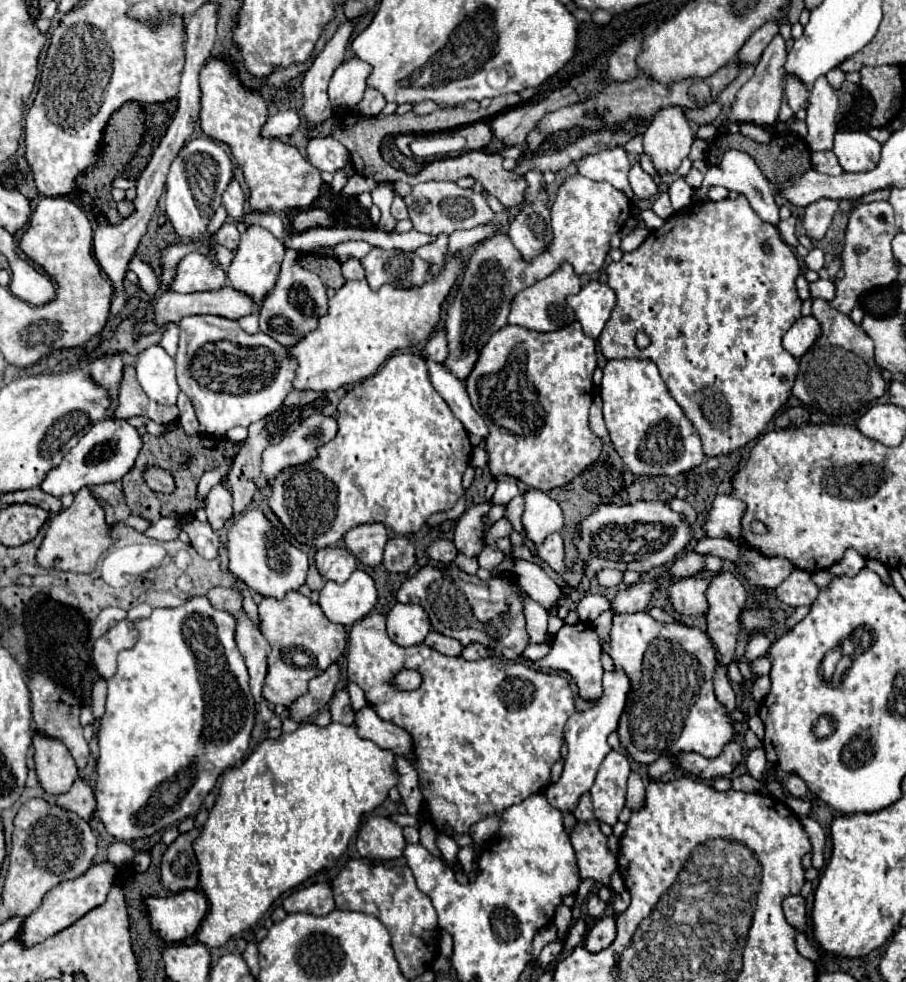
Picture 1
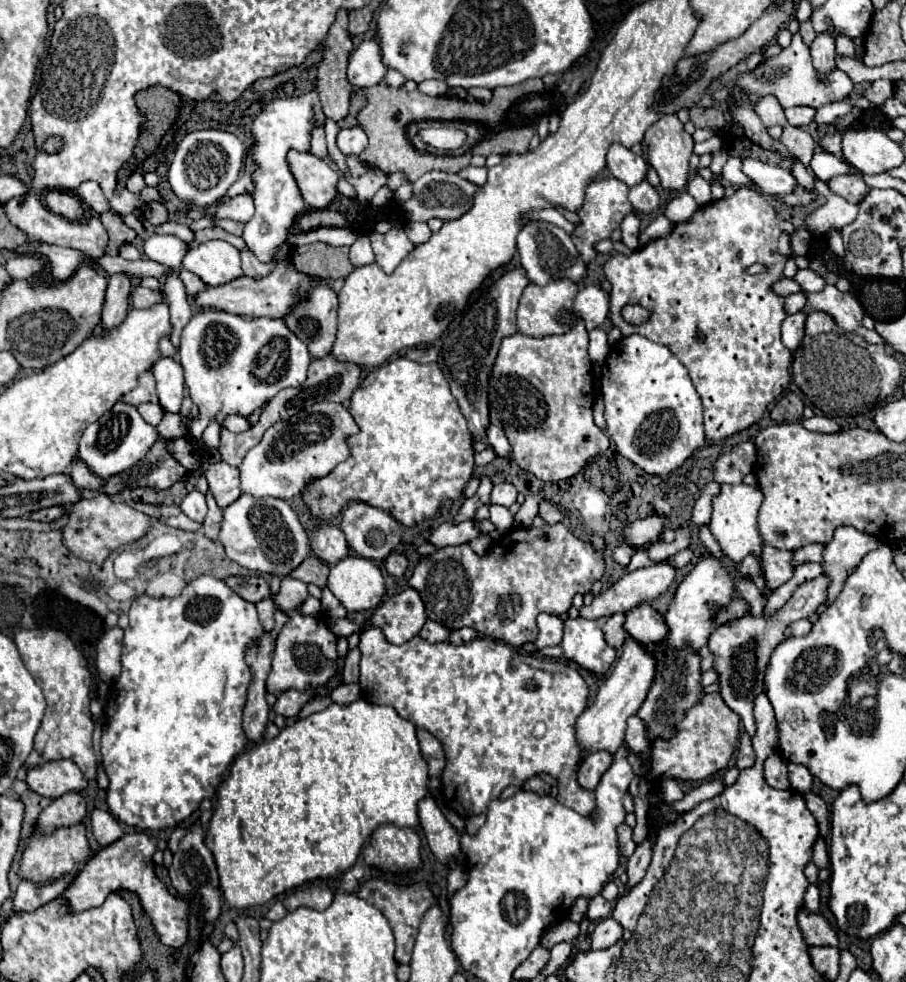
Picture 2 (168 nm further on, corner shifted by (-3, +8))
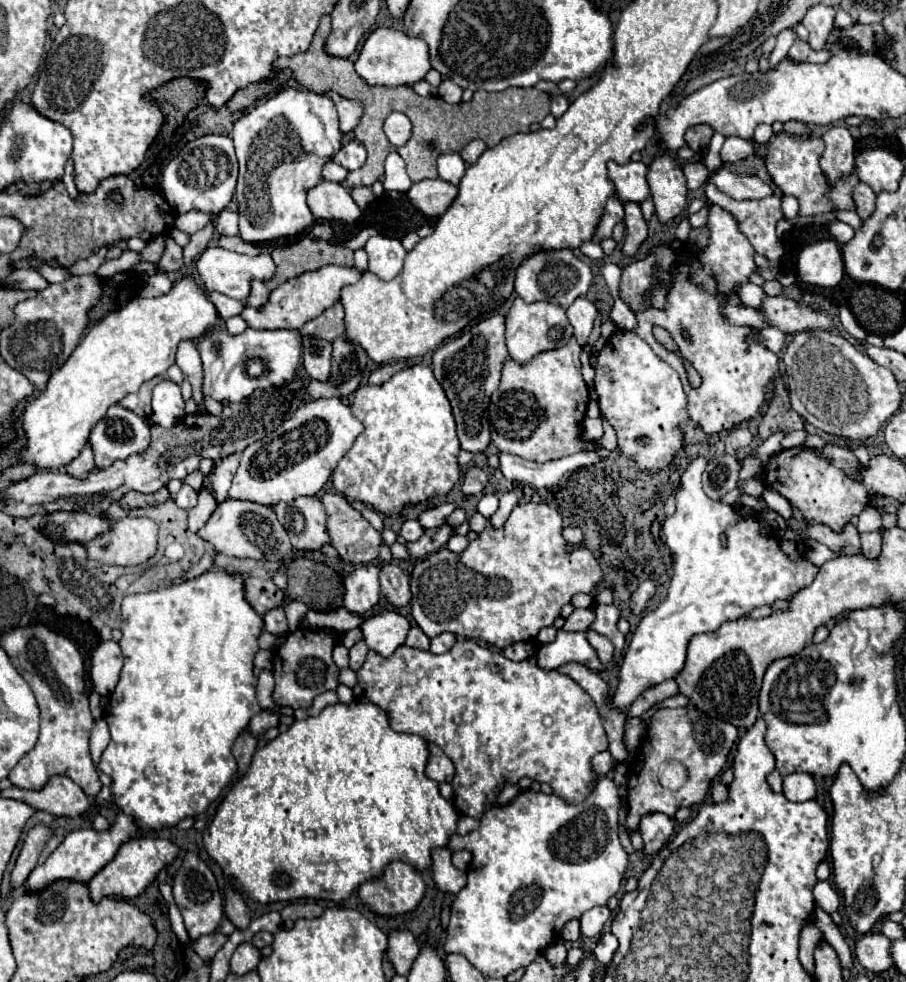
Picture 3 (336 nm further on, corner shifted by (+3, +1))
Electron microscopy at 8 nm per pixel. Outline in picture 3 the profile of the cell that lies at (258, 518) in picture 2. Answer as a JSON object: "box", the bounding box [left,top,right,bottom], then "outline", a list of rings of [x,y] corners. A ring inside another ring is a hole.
{"box":[196,499,292,561],"outline":[[[228,499],[218,503],[212,517],[206,525],[196,533],[204,541],[212,543],[214,549],[226,557],[236,559],[256,559],[256,561],[284,561],[292,553],[292,545],[286,529],[280,525],[272,507],[250,503],[250,501],[234,501]]]}

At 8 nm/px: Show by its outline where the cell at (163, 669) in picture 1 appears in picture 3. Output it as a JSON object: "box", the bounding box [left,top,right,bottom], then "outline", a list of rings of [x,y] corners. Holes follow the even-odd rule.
{"box":[98,571,264,831],"outline":[[[212,571],[212,573],[200,575],[196,579],[176,583],[176,585],[166,587],[166,589],[156,589],[150,593],[124,597],[124,601],[122,601],[122,627],[120,627],[122,629],[120,649],[124,655],[124,667],[120,673],[120,681],[118,681],[114,693],[110,695],[108,713],[104,717],[108,727],[110,727],[112,739],[110,739],[110,745],[102,753],[98,767],[102,773],[106,773],[112,779],[110,791],[112,791],[114,803],[128,817],[132,817],[138,827],[148,829],[148,831],[162,831],[162,829],[174,827],[184,817],[194,817],[194,815],[206,811],[208,805],[218,799],[222,789],[228,785],[228,781],[234,779],[238,765],[236,765],[236,759],[232,755],[232,743],[238,737],[238,733],[248,725],[248,721],[256,713],[262,711],[262,707],[258,705],[258,699],[256,699],[256,677],[252,671],[252,667],[254,667],[252,661],[254,661],[254,655],[258,653],[258,635],[260,635],[262,625],[264,625],[262,617],[244,599],[242,577],[234,579],[226,571]]]}

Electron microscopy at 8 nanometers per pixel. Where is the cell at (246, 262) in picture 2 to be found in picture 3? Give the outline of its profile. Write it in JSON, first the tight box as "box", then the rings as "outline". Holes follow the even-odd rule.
{"box":[246,281,270,307],"outline":[[[252,281],[252,289],[250,289],[250,295],[248,295],[246,303],[252,305],[252,307],[260,307],[268,299],[268,293],[270,291],[266,289],[266,285],[262,281]]]}

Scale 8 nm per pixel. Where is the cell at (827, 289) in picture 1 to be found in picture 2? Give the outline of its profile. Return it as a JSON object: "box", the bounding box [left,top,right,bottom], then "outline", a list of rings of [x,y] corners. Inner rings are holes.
{"box":[794,270,826,292],"outline":[[[798,270],[796,276],[794,276],[794,280],[800,284],[800,288],[802,288],[804,292],[818,292],[818,290],[822,290],[822,286],[826,284],[824,278],[820,278],[820,276],[818,276],[816,272],[812,272],[812,270]]]}

